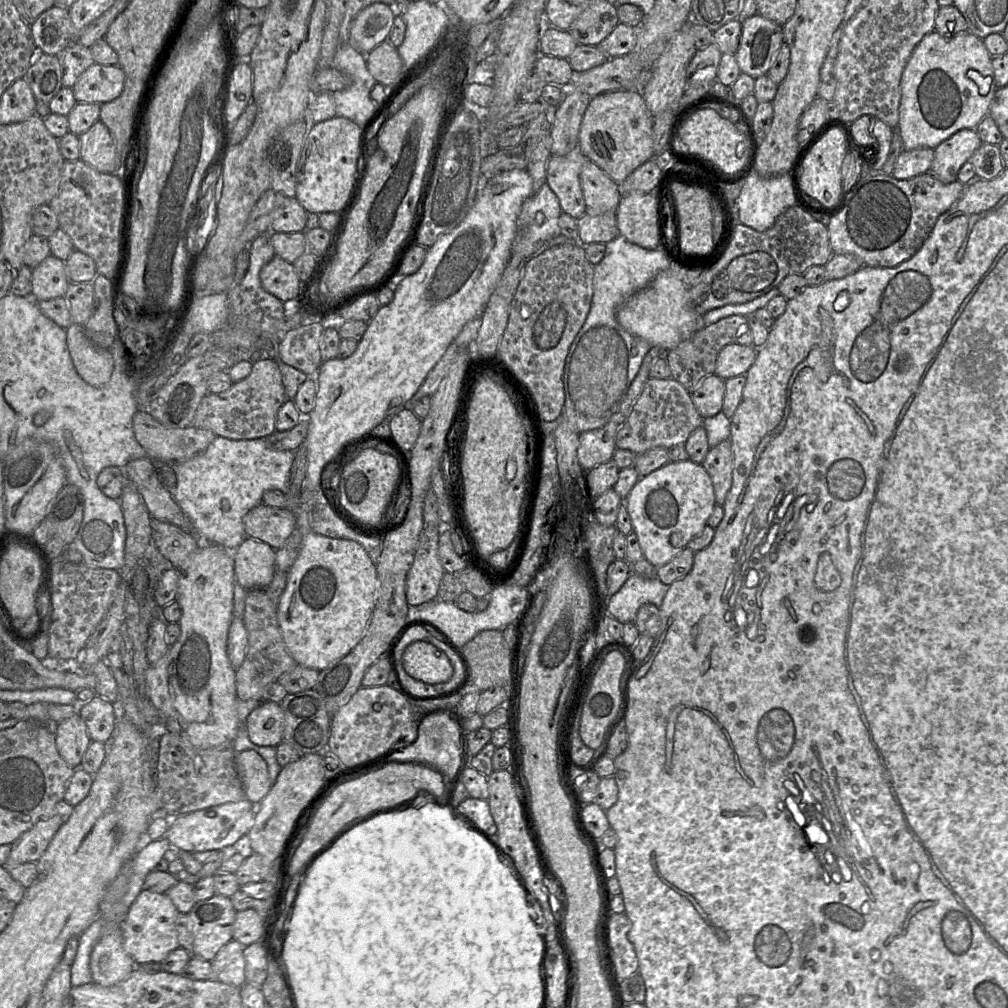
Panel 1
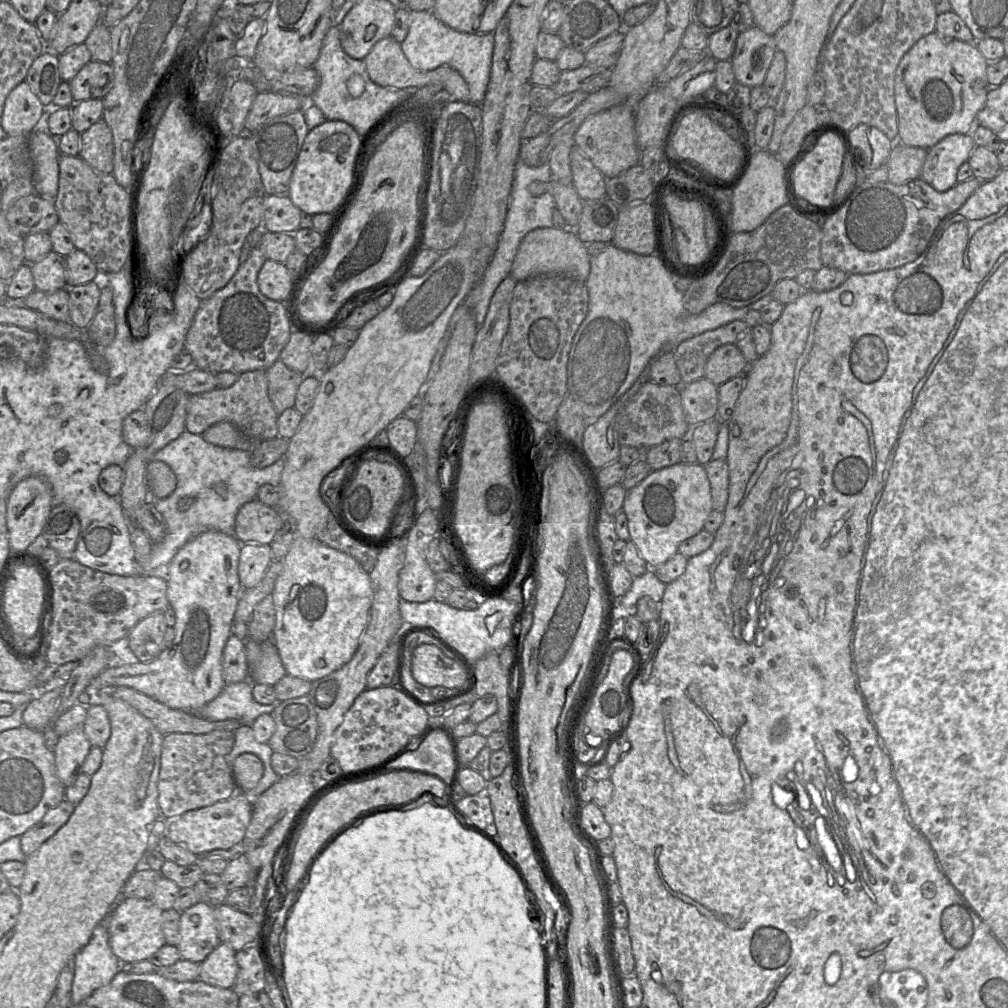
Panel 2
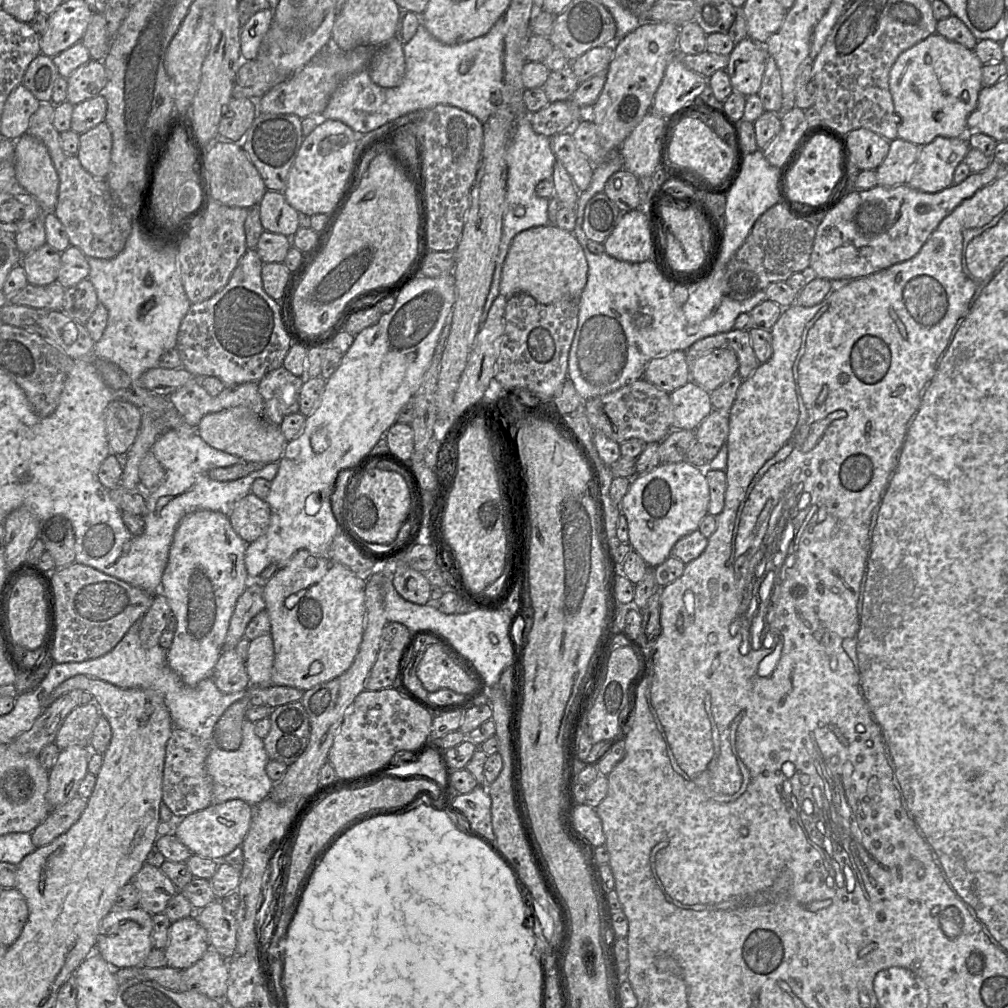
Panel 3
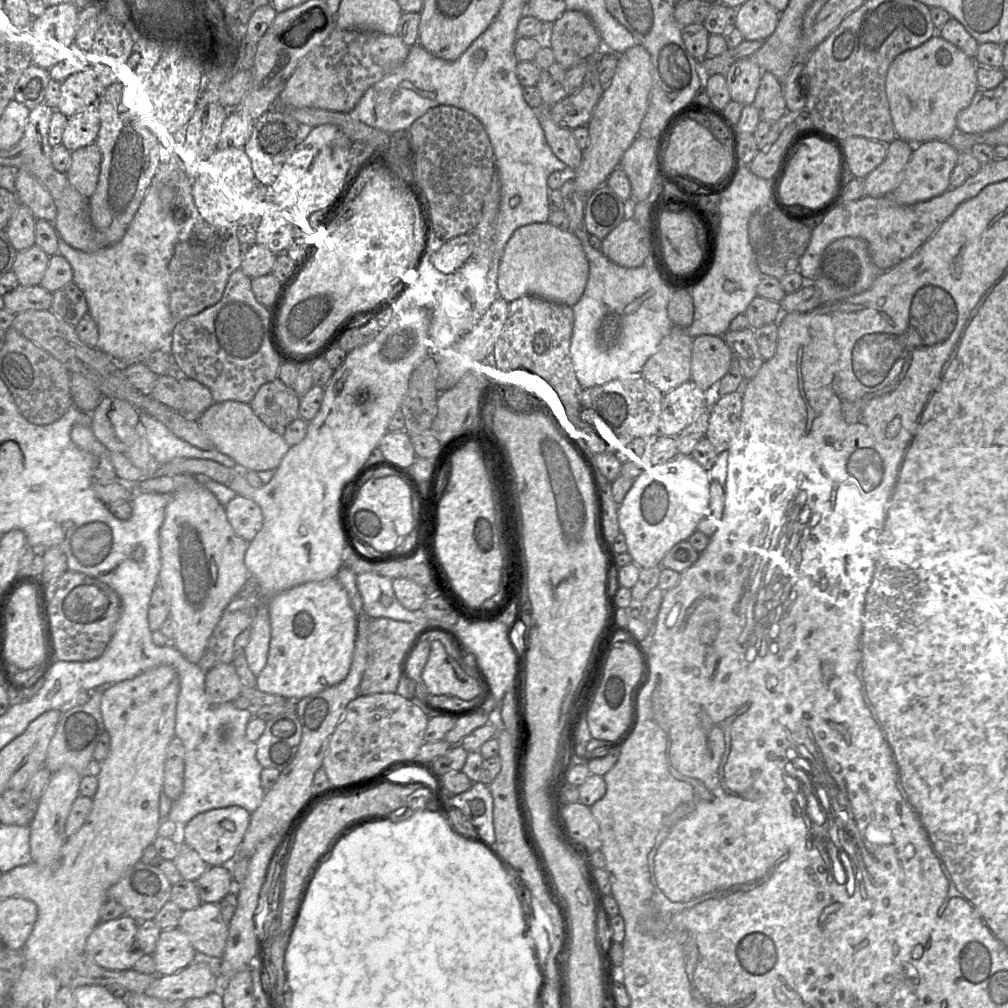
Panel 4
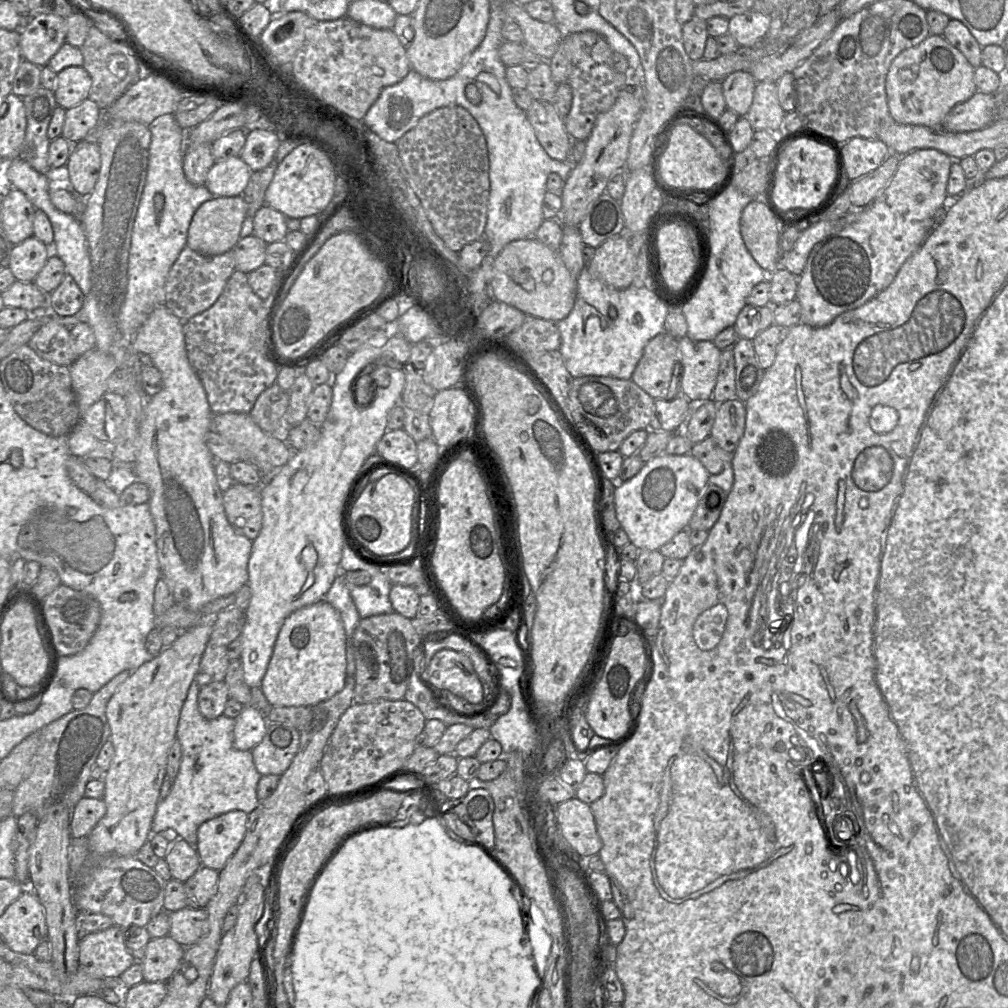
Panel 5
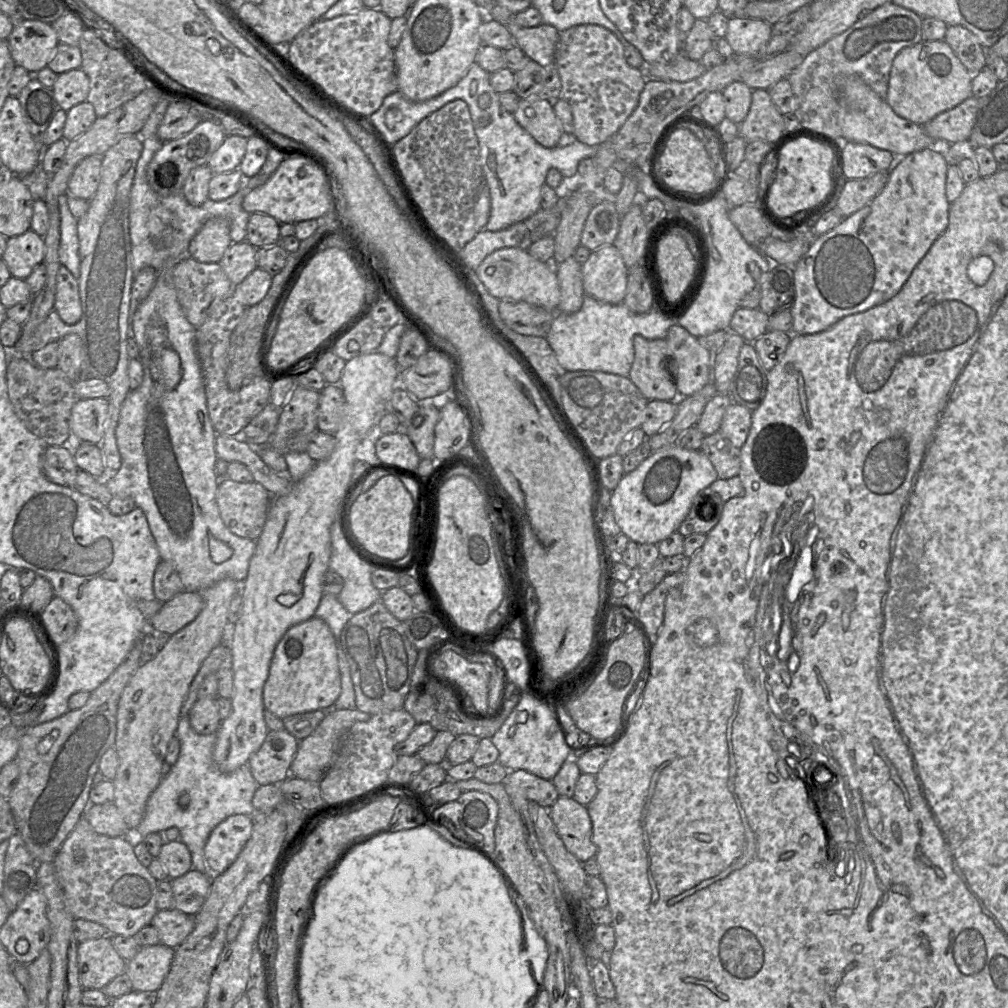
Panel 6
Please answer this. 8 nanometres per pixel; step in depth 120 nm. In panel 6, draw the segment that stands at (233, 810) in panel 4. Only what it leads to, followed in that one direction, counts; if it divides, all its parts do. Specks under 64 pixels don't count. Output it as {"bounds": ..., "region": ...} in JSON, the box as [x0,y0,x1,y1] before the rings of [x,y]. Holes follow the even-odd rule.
{"bounds":[204,814,253,874],"region":[[[236,814],[212,830],[204,848],[210,873],[221,874],[236,860],[251,837],[253,824],[250,816]]]}

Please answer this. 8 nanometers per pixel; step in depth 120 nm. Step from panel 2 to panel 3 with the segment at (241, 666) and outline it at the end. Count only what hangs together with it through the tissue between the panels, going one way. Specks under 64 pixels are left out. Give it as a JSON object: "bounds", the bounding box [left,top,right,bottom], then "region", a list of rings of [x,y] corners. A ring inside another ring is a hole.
{"bounds":[212,649,250,693],"region":[[[236,649],[221,652],[214,667],[212,679],[223,693],[244,691],[250,686],[245,661]]]}

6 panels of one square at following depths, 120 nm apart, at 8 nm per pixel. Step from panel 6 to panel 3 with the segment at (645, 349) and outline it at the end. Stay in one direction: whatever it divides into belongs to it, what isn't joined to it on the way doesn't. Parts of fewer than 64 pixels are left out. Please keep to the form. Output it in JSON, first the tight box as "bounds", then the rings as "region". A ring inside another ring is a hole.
{"bounds":[643,350,691,394],"region":[[[676,350],[652,359],[643,378],[669,394],[685,385],[691,380],[685,351]]]}

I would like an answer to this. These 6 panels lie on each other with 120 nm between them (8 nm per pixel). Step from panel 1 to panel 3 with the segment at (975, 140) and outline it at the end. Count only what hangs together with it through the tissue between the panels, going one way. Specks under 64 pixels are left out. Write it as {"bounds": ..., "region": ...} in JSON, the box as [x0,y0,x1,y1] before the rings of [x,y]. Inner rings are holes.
{"bounds":[907,137,970,193],"region":[[[936,137],[920,148],[907,184],[917,190],[936,193],[952,184],[956,167],[964,161],[970,145],[964,137]]]}

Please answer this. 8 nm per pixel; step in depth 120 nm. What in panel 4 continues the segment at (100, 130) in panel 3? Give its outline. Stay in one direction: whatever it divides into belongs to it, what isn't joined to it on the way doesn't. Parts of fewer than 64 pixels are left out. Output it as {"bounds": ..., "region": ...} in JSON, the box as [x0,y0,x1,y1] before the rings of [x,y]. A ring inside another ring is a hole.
{"bounds":[66,140,103,189],"region":[[[96,140],[72,152],[71,165],[66,172],[77,189],[96,189],[101,178],[103,157]]]}

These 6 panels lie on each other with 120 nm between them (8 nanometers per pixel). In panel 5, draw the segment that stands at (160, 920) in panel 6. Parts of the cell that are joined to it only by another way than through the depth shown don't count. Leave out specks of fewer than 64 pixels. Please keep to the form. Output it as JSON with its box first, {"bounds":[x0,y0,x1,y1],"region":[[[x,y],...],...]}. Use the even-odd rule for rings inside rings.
{"bounds":[168,908,208,947],"region":[[[205,908],[168,912],[170,920],[169,936],[183,947],[193,945],[201,936],[208,914]]]}

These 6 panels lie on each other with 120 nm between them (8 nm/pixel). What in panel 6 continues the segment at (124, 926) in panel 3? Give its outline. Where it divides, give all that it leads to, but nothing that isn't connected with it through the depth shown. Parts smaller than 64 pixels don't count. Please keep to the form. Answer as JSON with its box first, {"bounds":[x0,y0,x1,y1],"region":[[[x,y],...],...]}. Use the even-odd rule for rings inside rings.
{"bounds":[77,935,125,989],"region":[[[110,935],[89,939],[78,944],[77,962],[79,979],[83,989],[103,989],[116,976],[125,972],[125,961],[114,949]]]}

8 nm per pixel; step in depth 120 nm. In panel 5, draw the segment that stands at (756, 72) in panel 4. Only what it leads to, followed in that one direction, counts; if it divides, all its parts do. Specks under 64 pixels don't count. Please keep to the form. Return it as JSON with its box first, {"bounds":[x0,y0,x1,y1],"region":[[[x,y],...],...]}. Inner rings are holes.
{"bounds":[722,71,756,117],"region":[[[736,71],[727,76],[722,81],[727,109],[745,117],[751,108],[756,84],[750,71]]]}

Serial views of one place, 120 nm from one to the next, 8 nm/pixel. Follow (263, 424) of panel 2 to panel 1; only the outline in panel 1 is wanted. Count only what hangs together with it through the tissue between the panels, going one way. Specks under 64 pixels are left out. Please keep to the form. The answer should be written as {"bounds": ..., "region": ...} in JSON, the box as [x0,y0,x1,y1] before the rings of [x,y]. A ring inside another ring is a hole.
{"bounds":[192,357,288,440],"region":[[[270,357],[253,360],[251,373],[221,393],[207,393],[201,400],[192,426],[231,440],[248,440],[273,434],[281,406],[288,400],[278,363]]]}

